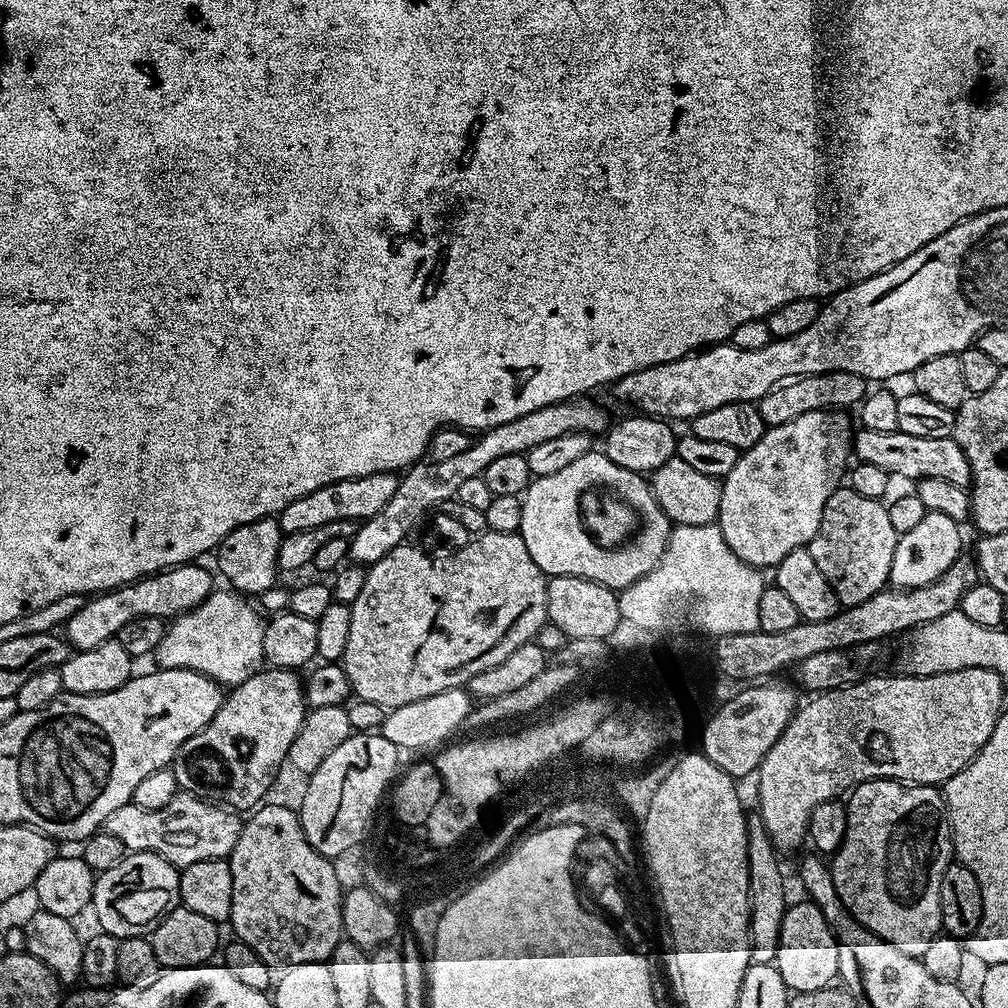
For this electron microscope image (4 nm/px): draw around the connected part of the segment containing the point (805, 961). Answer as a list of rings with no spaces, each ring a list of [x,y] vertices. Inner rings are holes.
[[[793,903],[784,913],[774,961],[778,974],[782,974],[782,982],[786,982],[786,986],[793,993],[822,990],[829,987],[838,976],[836,933],[826,922],[817,904],[803,903]]]

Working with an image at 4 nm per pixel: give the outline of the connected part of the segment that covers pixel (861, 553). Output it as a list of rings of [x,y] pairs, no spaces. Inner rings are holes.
[[[841,486],[826,502],[822,522],[806,547],[814,562],[818,562],[818,570],[826,574],[841,605],[847,606],[866,602],[886,588],[897,537],[894,526],[890,526],[887,507],[881,501],[862,498],[854,489]]]

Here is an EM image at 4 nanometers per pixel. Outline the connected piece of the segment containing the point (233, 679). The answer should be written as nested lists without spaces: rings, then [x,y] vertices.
[[[204,611],[183,613],[165,627],[162,642],[154,653],[154,660],[157,660],[160,668],[194,670],[201,672],[203,676],[209,676],[221,686],[235,686],[246,682],[246,678],[265,667],[262,638],[268,620],[263,611]]]

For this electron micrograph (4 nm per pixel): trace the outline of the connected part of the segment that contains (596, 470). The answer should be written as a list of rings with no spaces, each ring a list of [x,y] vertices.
[[[593,450],[574,458],[574,462],[563,470],[533,479],[522,494],[522,522],[518,535],[526,542],[530,558],[534,558],[545,577],[581,576],[605,584],[607,588],[623,590],[653,572],[665,559],[668,528],[668,515],[658,506],[651,483],[641,473],[610,462],[603,451]]]

